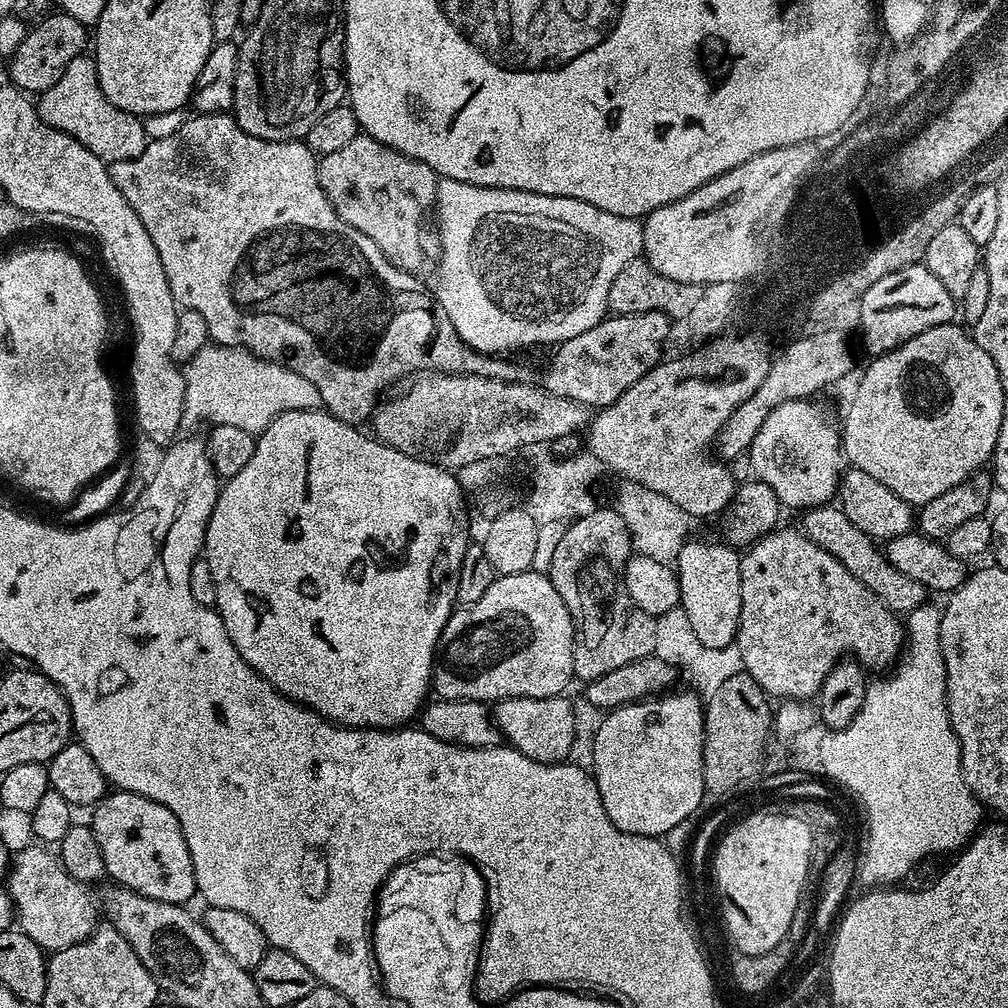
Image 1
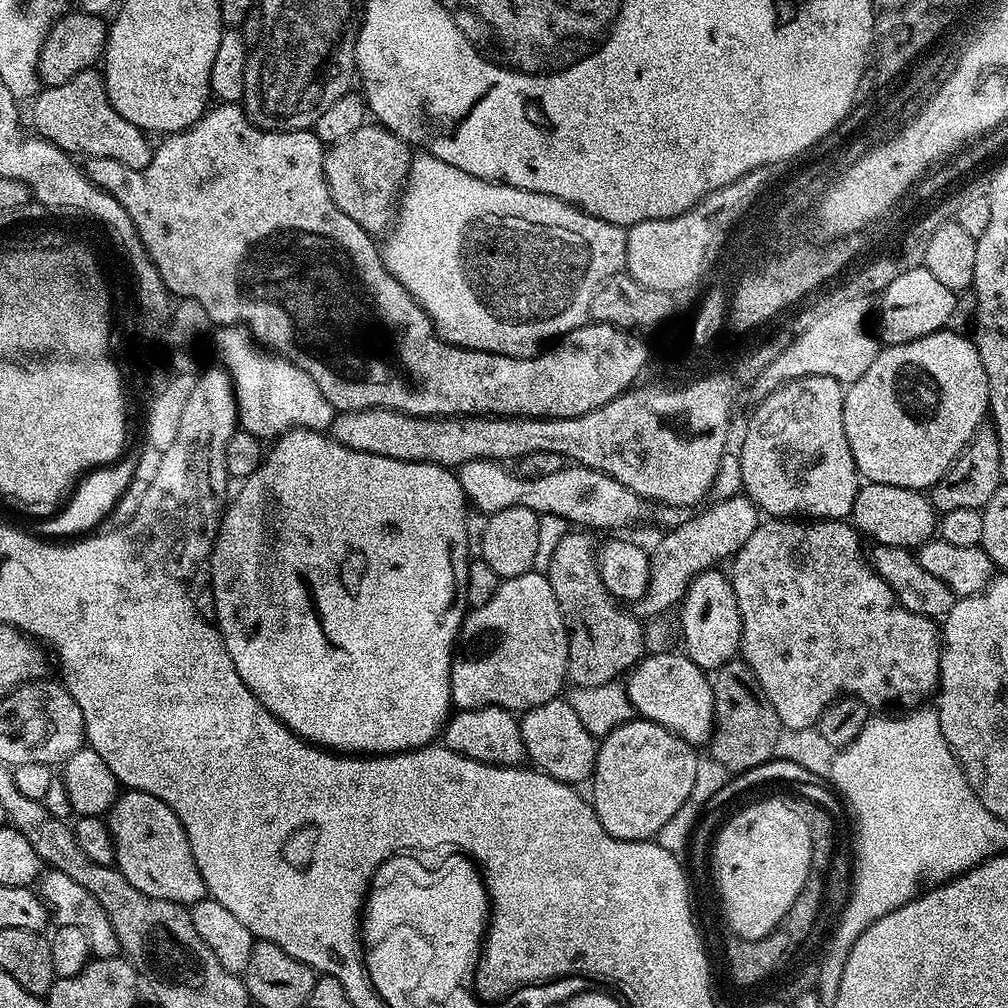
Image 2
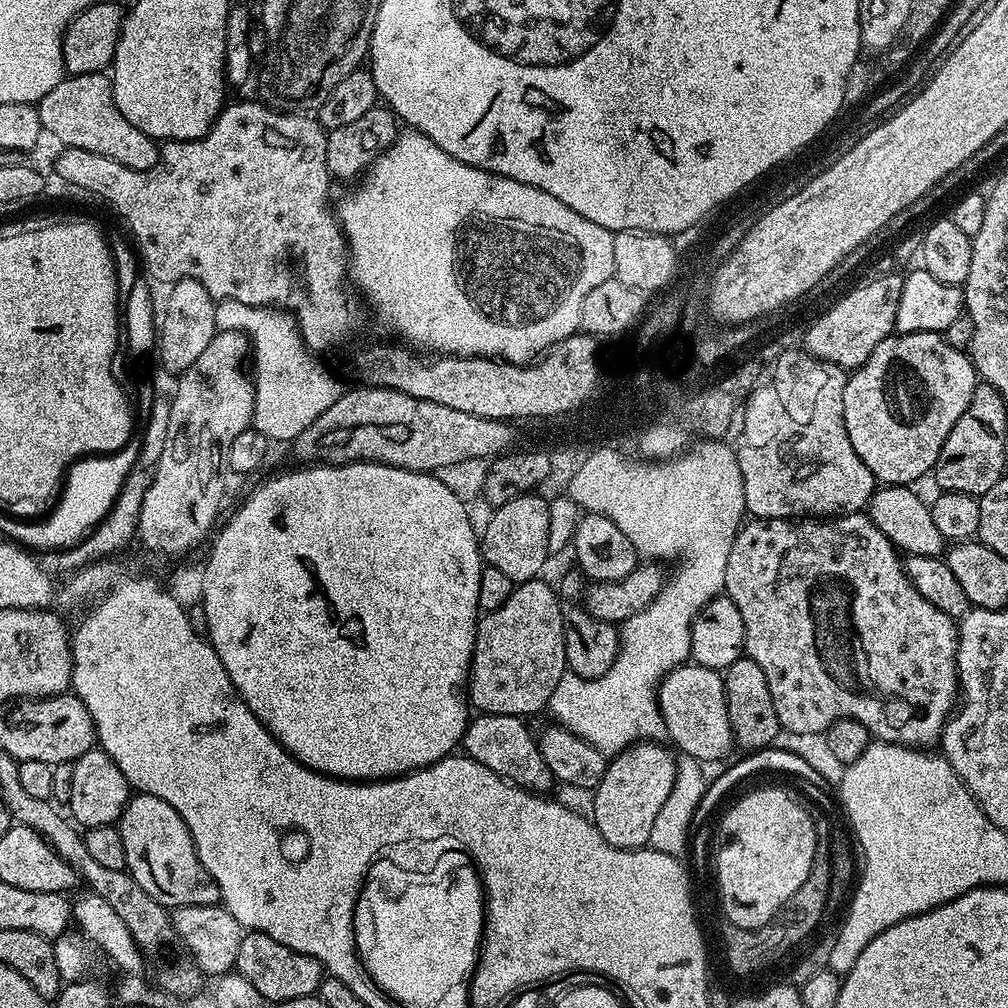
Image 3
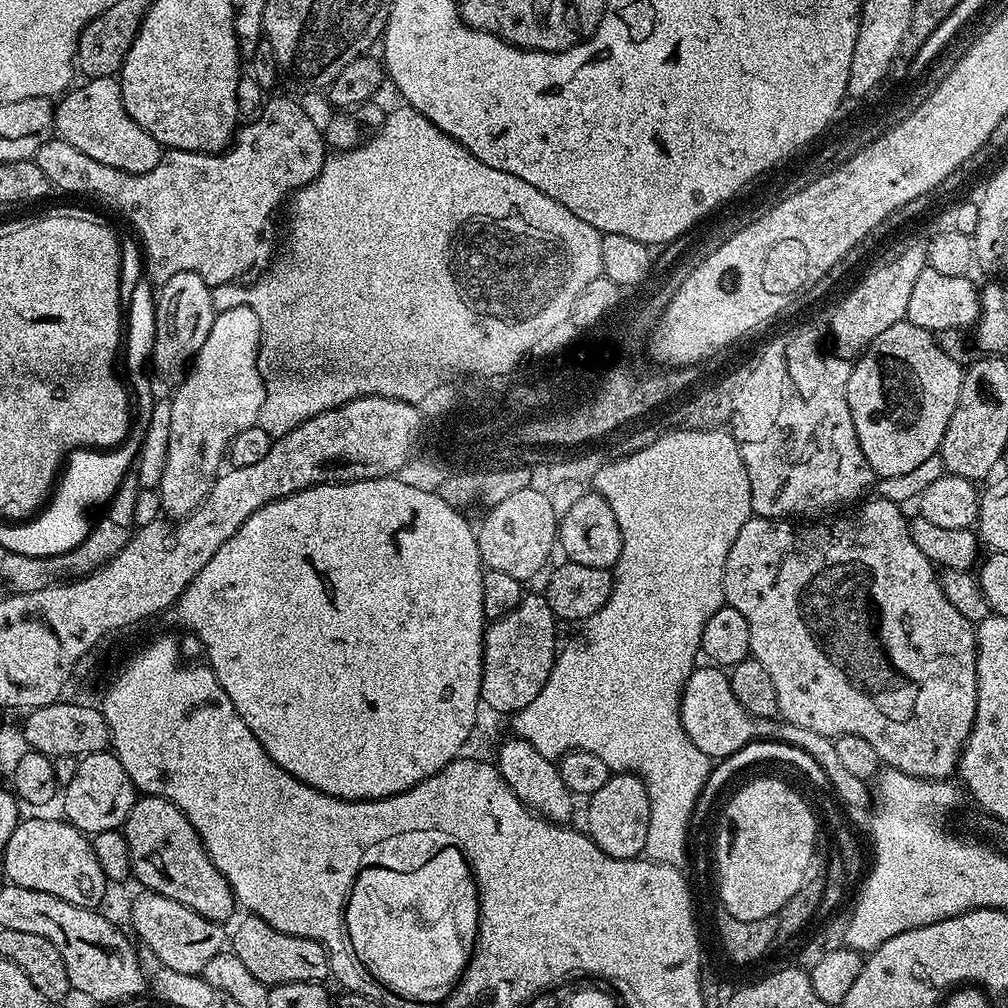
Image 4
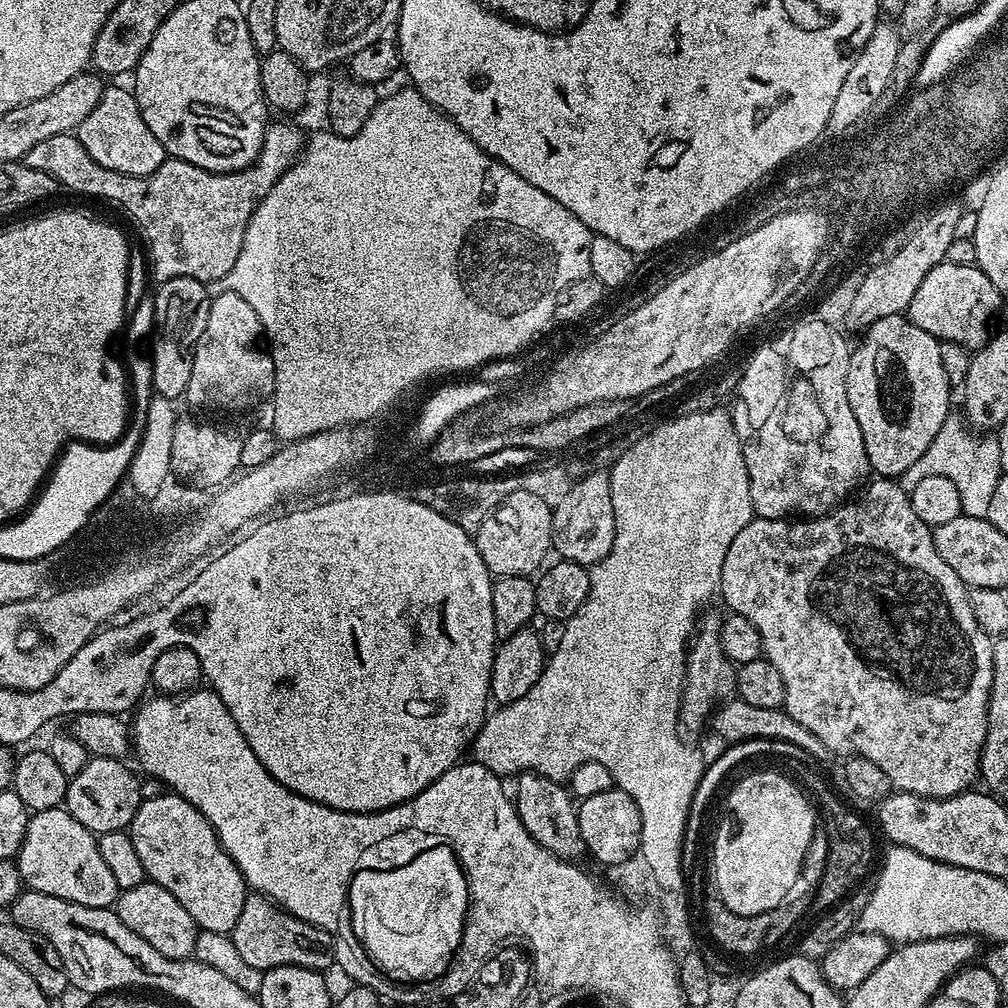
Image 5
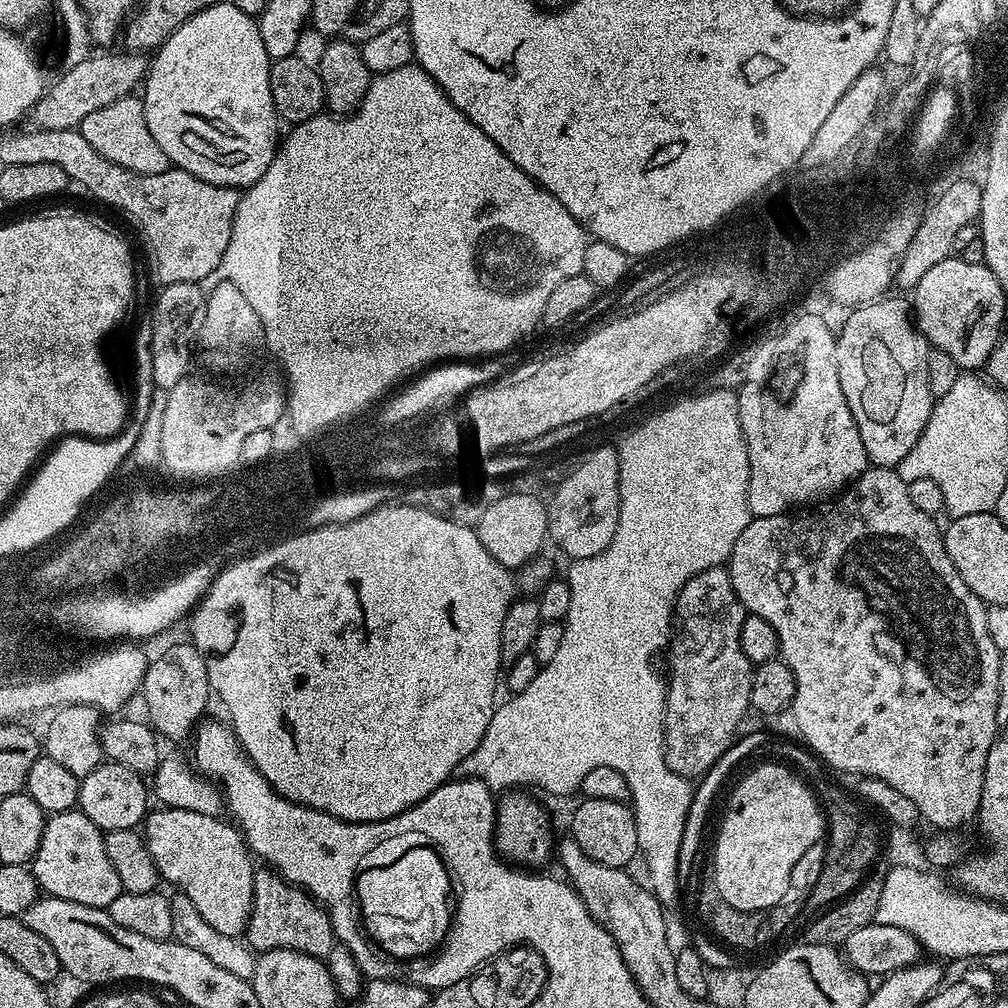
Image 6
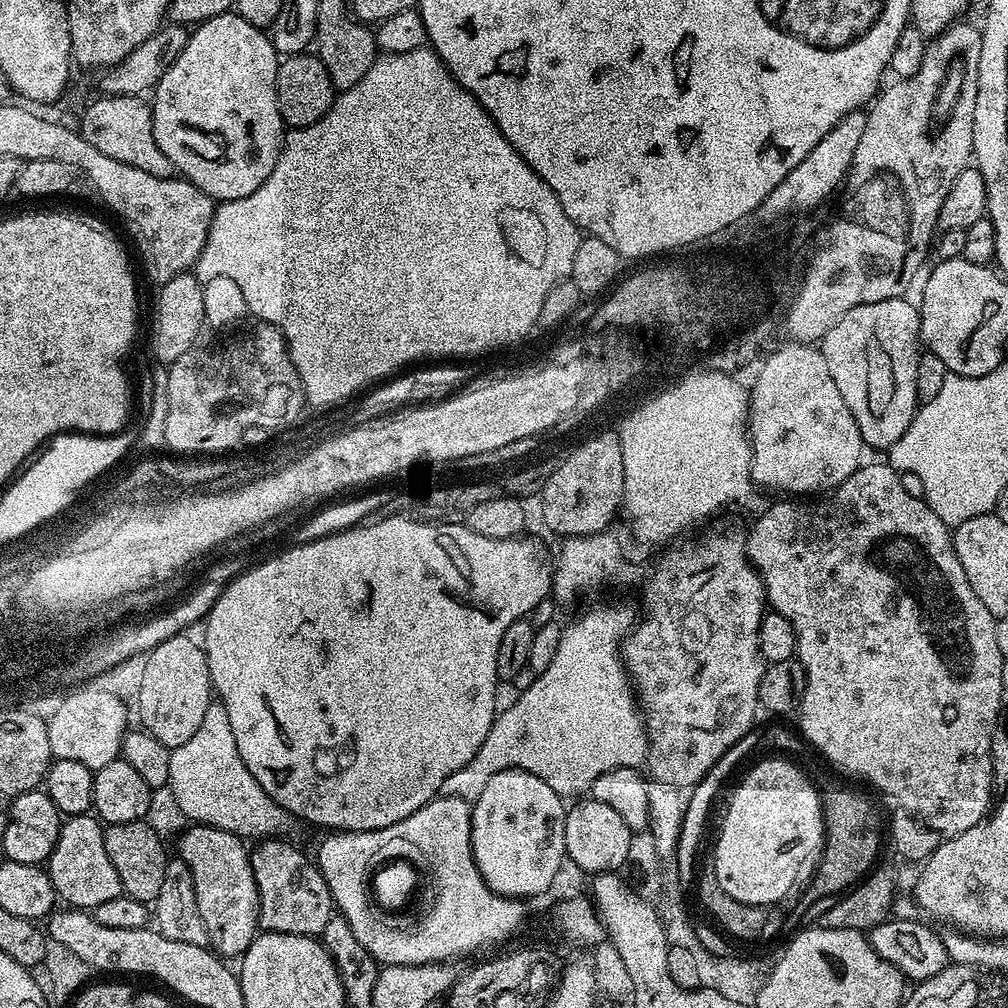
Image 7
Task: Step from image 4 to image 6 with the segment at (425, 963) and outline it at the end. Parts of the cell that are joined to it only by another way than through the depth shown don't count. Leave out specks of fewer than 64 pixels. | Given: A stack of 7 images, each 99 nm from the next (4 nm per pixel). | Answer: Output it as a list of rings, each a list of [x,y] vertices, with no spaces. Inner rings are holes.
[[[408,852],[400,864],[368,872],[360,880],[360,896],[364,896],[364,916],[385,948],[397,960],[415,960],[435,953],[444,942],[452,923],[452,879],[442,858],[433,852]]]

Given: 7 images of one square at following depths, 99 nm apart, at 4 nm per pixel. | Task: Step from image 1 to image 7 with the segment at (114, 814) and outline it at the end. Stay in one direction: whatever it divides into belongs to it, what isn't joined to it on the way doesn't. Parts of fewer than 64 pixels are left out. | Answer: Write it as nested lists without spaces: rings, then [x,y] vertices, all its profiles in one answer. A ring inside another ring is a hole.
[[[205,824],[188,826],[180,836],[178,856],[190,870],[194,898],[198,898],[198,914],[206,922],[209,945],[224,958],[243,956],[260,928],[258,886],[254,882],[252,857],[244,847],[241,837],[226,830],[207,828]]]

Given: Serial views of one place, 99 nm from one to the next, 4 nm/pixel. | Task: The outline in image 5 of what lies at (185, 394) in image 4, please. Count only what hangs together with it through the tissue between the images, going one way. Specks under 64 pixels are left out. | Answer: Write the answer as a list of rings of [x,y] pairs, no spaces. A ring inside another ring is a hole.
[[[227,290],[211,297],[210,314],[206,314],[206,330],[202,330],[202,338],[198,338],[196,352],[192,355],[190,382],[186,393],[196,408],[248,408],[260,399],[271,397],[274,390],[274,362],[271,355],[263,347],[256,345],[256,339],[261,339],[262,329],[258,314],[250,307],[250,302],[238,294]]]

